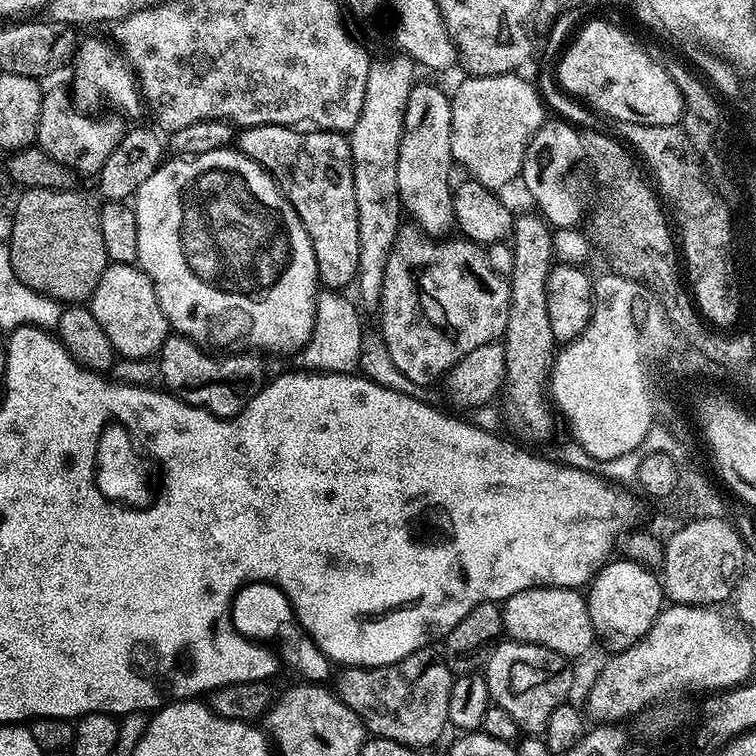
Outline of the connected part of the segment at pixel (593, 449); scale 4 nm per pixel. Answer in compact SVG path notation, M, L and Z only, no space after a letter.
M604 274L601 277L601 280L597 279L594 284L592 317L586 330L577 340L567 341L555 353L550 369L551 403L559 415L560 412L564 415L564 420L568 423L569 430L572 431L571 439L579 443L586 454L592 456L596 462L618 458L619 455L626 454L627 451L639 448L648 440L646 438L649 438L652 431L648 427L648 388L644 388L644 360L648 360L648 356L644 356L644 352L648 352L648 340L656 340L656 348L664 348L664 344L668 344L668 328L664 328L664 320L660 320L660 300L644 284L636 280L611 274Z

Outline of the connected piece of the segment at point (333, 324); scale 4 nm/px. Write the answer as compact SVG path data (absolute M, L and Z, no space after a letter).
M320 290L316 293L316 317L310 338L299 349L298 357L305 369L314 372L342 372L352 374L360 367L366 338L364 328L360 325L361 309L355 299L344 297L340 290Z

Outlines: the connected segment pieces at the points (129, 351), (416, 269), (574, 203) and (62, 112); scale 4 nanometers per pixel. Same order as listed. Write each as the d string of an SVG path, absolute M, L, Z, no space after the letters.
M109 263L92 294L90 307L94 318L98 318L98 326L102 326L102 330L106 330L106 338L110 338L117 357L155 357L159 353L160 347L163 346L165 338L170 335L170 325L162 306L158 302L158 294L154 290L152 280L144 273L143 268L136 264Z
M401 223L397 230L397 236L394 238L389 258L386 259L385 282L382 286L381 304L378 311L378 319L380 318L380 332L382 343L388 348L390 358L394 360L395 366L402 374L406 374L411 382L422 385L435 385L435 380L443 381L452 368L462 358L466 358L466 354L470 354L470 350L478 350L478 346L486 346L493 342L499 341L503 337L506 326L508 325L508 311L512 305L512 290L509 281L503 276L494 274L494 270L490 267L487 251L481 245L476 244L473 240L465 240L463 238L437 238L435 235L428 235L417 227L415 223Z
M552 119L545 122L532 136L520 167L519 179L524 180L524 188L532 195L539 215L543 216L553 229L575 228L581 223L579 220L583 218L586 207L584 200L573 196L568 183L576 160L576 128L563 119Z
M60 88L44 92L36 144L50 159L67 168L69 173L81 172L84 176L95 177L102 170L106 158L110 158L114 146L118 146L122 128L112 120L83 120L69 93L65 92Z

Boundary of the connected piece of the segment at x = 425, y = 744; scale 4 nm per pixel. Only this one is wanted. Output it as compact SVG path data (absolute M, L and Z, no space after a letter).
M432 650L412 652L406 658L402 658L393 664L383 664L377 668L365 668L363 666L348 666L344 672L335 679L335 695L340 697L354 714L364 724L365 729L373 737L382 740L393 740L399 744L407 744L409 748L423 750L428 748L440 735L444 728L449 727L448 711L450 710L450 686L454 679L452 672L446 666L443 655L432 653Z

